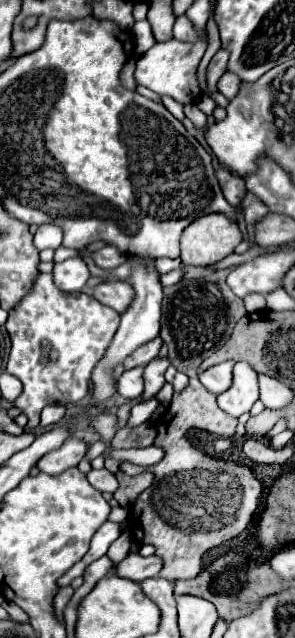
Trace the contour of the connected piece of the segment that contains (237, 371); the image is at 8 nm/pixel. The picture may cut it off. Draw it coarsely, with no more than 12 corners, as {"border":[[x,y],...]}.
{"border":[[236,363],[232,385],[218,395],[218,407],[232,417],[256,401],[258,375]]}

